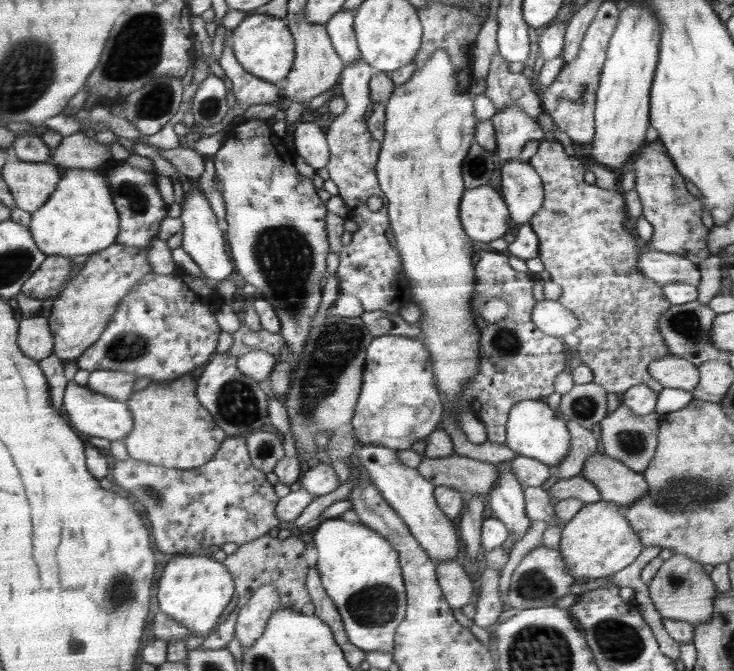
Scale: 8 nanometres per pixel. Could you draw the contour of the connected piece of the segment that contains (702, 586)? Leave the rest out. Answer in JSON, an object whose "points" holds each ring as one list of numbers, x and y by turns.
{"points":[[675,554,668,558,656,572,648,585,649,598,655,610,670,620,690,622,693,626,710,621,714,614,716,586,710,576,704,572,704,566,684,554]]}

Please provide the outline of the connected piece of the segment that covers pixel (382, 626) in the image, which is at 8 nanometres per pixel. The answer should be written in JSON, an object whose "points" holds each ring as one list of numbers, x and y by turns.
{"points":[[341,518,324,519,316,526,314,546,318,551,315,565,321,576,322,586,333,602,338,602,342,618,346,618,346,634,354,646,364,651,394,652,394,640,398,625,405,620,408,612,408,595,404,576,401,574,400,555,394,550,389,539,384,539,376,530,361,523,350,523]]}

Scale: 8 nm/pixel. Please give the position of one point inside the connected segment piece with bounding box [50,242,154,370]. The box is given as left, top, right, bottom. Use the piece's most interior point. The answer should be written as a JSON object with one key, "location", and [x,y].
{"location":[81,314]}

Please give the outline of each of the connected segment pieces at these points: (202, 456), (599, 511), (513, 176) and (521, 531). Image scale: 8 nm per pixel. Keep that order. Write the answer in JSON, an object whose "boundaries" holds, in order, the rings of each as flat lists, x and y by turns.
{"boundaries":[[[182,374,172,384,150,384,134,393,130,408,134,412,136,426,124,442,132,458,155,465,179,469,196,469,216,456,222,442,231,436,218,426,218,418,210,416,201,401,196,398,197,375]],[[600,499,584,506,577,513,577,516,570,519,562,528,560,552,566,560,569,574,573,576,576,582,581,582,586,577,589,580,594,580,618,573,620,570,626,569,626,566,633,565,638,556,645,551,645,548,637,532,632,529,629,519,622,513,621,506,607,500]],[[520,157,512,158,500,165,500,174,502,175,501,188,502,198,505,199,506,207,510,209,510,218,514,222,516,229,522,224,531,223,532,218,544,204,545,184,541,176,530,162,523,162]],[[512,460,500,462,498,466,498,481,490,494,488,504,494,512,494,517,504,522,507,540,513,539,514,545,523,540,528,530,536,525,526,514,524,490,518,482,512,468]]]}

